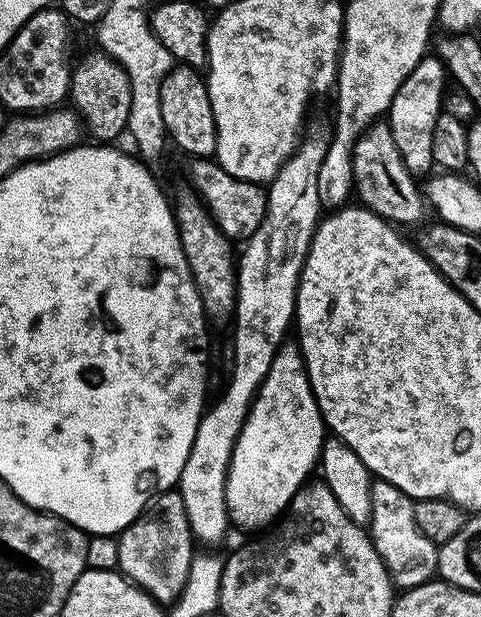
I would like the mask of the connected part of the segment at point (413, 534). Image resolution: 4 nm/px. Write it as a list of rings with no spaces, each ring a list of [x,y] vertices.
[[[376,479],[371,486],[373,498],[373,514],[369,525],[371,543],[375,545],[377,554],[383,559],[391,582],[396,589],[406,590],[413,586],[421,586],[432,579],[439,571],[439,548],[417,530],[417,518],[413,518],[415,501],[406,496],[400,488],[389,482]]]

